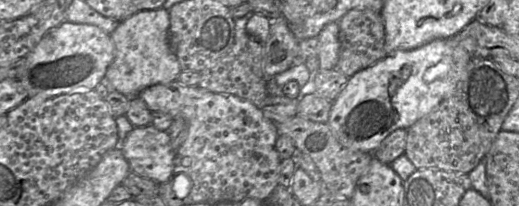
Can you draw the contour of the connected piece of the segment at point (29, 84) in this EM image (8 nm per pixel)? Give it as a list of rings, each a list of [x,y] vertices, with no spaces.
[[[63,21],[49,30],[26,57],[27,68],[20,81],[28,97],[88,92],[103,80],[114,57],[114,43],[102,29]]]

